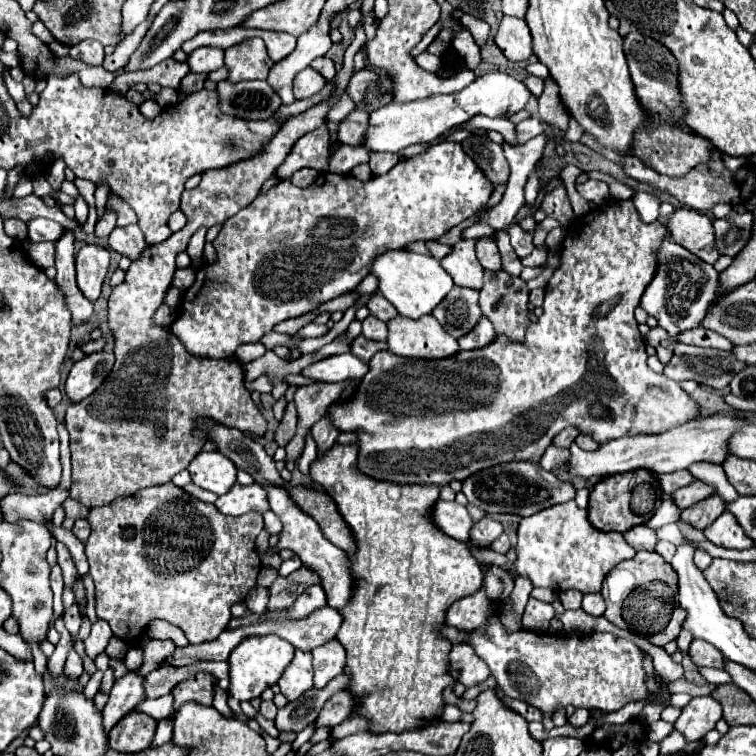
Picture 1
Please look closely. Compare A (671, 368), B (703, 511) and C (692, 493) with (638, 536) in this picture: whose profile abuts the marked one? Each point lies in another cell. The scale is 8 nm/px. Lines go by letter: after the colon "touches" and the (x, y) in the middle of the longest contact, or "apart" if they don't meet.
A: apart
B: apart
C: apart

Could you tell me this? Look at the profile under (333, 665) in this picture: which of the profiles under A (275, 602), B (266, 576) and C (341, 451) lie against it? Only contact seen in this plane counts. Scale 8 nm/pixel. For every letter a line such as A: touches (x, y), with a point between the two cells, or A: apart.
A: apart
B: apart
C: touches (345, 653)

